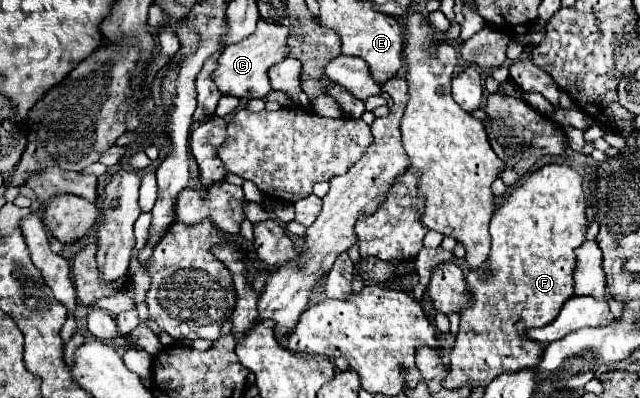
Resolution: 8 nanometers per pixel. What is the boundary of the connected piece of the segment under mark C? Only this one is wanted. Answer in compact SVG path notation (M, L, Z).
M259 21L257 31L247 37L241 43L235 45L227 45L219 57L219 67L213 73L213 81L217 83L219 91L223 95L235 95L235 97L249 97L249 99L261 99L271 91L269 85L269 67L273 67L275 63L283 61L285 57L289 57L289 47L287 47L287 37L289 37L289 29L281 27L281 25L273 25L267 21Z

